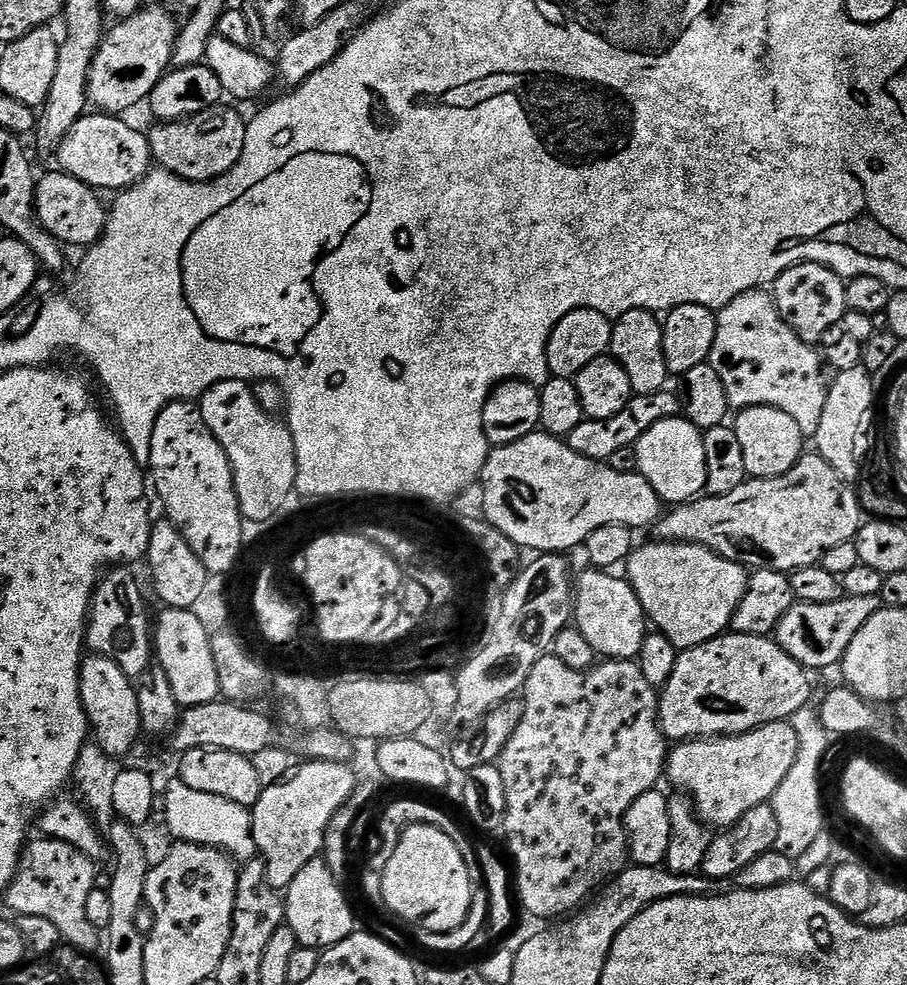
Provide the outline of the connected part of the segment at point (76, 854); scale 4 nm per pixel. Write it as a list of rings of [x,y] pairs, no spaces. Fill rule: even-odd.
[[[34,840],[25,847],[16,877],[6,893],[9,910],[16,916],[38,914],[50,918],[50,922],[58,926],[63,943],[89,954],[95,953],[99,944],[101,947],[102,936],[94,926],[90,926],[90,918],[86,918],[86,898],[90,898],[90,890],[98,886],[97,865],[82,854],[82,850],[74,850],[74,846],[61,840]]]

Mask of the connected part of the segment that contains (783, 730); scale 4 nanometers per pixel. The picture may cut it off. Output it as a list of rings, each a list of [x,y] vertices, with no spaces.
[[[791,723],[764,724],[741,736],[677,743],[668,754],[666,780],[690,797],[705,824],[723,830],[738,822],[746,810],[771,801],[797,754],[798,734],[794,734]]]

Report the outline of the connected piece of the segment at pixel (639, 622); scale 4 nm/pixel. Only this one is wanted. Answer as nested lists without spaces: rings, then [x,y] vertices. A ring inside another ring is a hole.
[[[587,570],[579,573],[574,584],[574,624],[586,642],[594,646],[597,657],[610,660],[636,660],[642,642],[649,635],[650,624],[642,610],[642,602],[634,594],[627,579],[620,580],[608,570]]]

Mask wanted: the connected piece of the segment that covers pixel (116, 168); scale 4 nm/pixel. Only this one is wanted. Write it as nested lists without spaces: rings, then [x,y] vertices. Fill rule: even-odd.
[[[85,114],[62,138],[55,159],[60,160],[59,171],[78,178],[92,188],[123,190],[137,182],[153,167],[152,151],[148,137],[132,130],[116,114]]]

